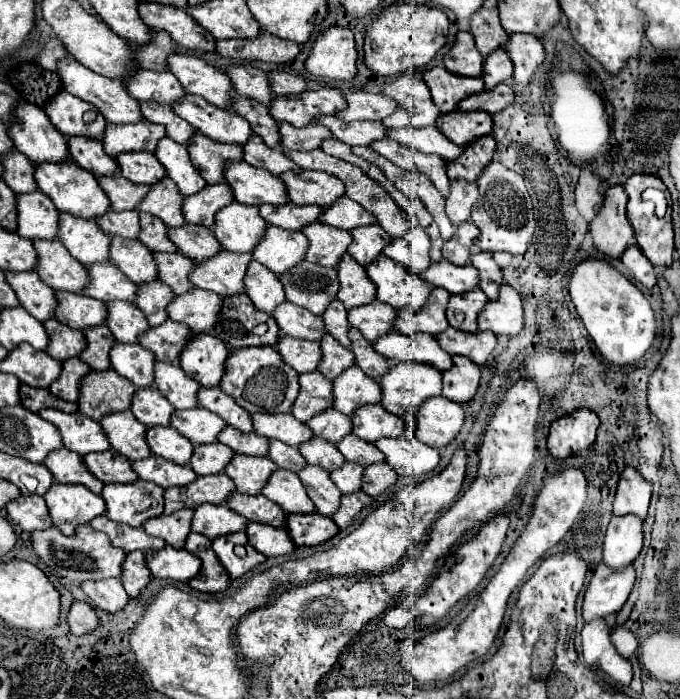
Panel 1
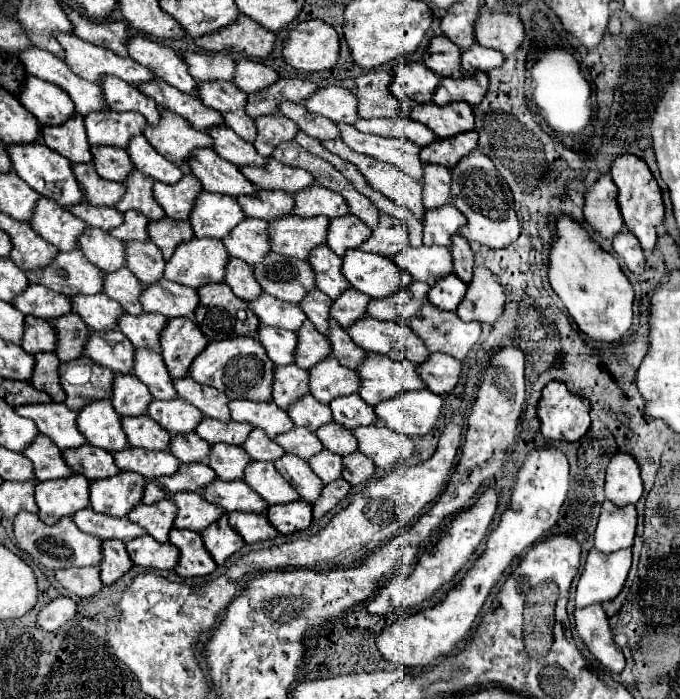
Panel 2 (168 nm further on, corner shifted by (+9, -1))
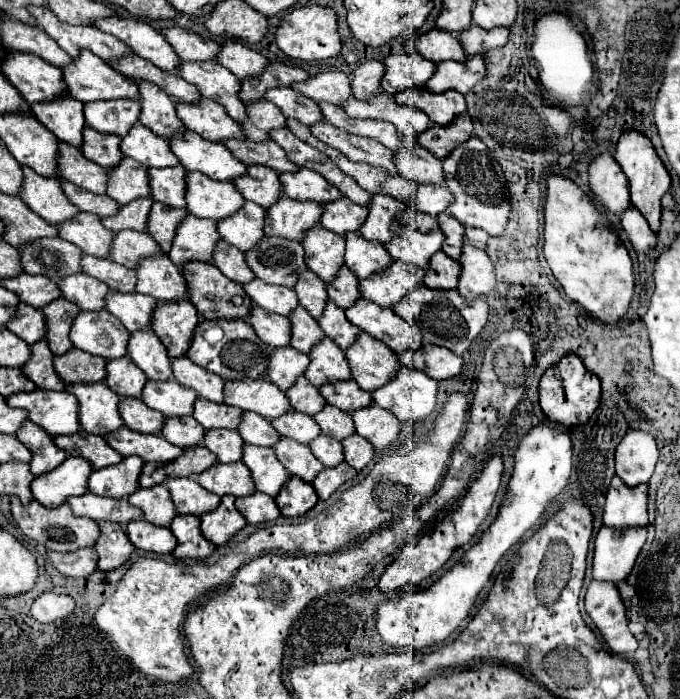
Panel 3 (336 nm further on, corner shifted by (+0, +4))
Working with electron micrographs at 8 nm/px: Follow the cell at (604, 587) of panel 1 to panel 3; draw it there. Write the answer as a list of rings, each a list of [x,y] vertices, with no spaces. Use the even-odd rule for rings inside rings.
[[[602,527],[594,541],[594,579],[614,585],[624,581],[630,575],[644,541],[646,529],[626,531],[626,535],[618,535],[618,531],[610,531],[610,527]]]

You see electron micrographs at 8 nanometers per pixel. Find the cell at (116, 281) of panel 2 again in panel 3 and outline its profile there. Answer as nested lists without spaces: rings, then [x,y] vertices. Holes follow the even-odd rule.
[[[92,255],[82,257],[82,271],[86,275],[92,275],[100,281],[104,281],[110,289],[120,291],[120,293],[134,293],[136,291],[136,271],[122,267],[120,263],[108,261],[108,259],[98,259]]]

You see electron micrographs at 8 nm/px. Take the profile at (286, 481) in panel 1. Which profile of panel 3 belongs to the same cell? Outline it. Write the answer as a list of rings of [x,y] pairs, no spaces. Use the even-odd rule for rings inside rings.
[[[244,445],[244,457],[242,461],[252,473],[256,491],[262,491],[270,497],[276,497],[278,491],[290,481],[290,473],[278,463],[278,457],[274,455],[274,449],[270,447],[254,447]]]

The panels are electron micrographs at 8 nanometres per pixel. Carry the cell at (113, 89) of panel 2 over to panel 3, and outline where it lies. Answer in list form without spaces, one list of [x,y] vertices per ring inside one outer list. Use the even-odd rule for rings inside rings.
[[[82,51],[78,61],[64,67],[64,79],[70,87],[70,97],[90,103],[108,99],[140,99],[138,85],[126,75],[112,69],[104,59],[90,51]]]

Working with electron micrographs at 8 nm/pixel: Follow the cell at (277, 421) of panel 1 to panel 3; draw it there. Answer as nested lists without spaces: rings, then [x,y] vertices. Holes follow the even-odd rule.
[[[242,379],[238,383],[226,381],[224,403],[230,407],[240,407],[242,411],[254,411],[268,421],[292,409],[286,393],[266,379]]]

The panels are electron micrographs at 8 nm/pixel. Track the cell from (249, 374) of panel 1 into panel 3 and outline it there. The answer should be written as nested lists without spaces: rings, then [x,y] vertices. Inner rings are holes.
[[[218,319],[218,321],[202,321],[196,329],[192,347],[186,357],[192,359],[202,369],[208,369],[220,375],[224,381],[240,381],[240,379],[262,379],[268,369],[268,345],[256,335],[252,325],[244,319]]]

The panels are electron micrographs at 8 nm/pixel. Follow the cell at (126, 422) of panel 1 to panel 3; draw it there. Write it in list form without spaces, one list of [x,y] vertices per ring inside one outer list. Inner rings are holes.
[[[80,383],[66,387],[76,395],[80,403],[80,425],[86,433],[106,437],[112,431],[124,427],[124,421],[118,413],[120,397],[104,383]]]

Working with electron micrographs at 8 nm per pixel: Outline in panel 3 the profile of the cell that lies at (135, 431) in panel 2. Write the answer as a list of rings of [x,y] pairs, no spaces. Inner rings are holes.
[[[122,399],[120,415],[128,429],[146,433],[146,435],[160,435],[166,421],[166,417],[160,411],[146,407],[142,399]]]

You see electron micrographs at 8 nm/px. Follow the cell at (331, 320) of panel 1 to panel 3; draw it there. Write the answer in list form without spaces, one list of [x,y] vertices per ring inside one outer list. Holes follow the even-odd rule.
[[[306,271],[306,275],[302,275],[302,279],[298,279],[294,291],[298,293],[298,301],[300,305],[314,317],[320,319],[328,301],[328,285],[318,279],[318,275],[314,275],[312,271]]]

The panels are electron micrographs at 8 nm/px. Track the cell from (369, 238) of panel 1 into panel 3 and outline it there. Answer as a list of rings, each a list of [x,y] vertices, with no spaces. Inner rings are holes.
[[[342,197],[334,203],[324,205],[324,213],[320,219],[320,225],[326,227],[328,231],[346,237],[346,233],[358,233],[362,223],[366,221],[368,209],[352,203],[350,199]]]

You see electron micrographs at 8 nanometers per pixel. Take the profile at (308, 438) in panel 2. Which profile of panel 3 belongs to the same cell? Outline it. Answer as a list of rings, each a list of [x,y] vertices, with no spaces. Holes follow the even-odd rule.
[[[288,411],[286,415],[274,419],[272,425],[282,437],[290,437],[302,445],[308,445],[312,439],[320,435],[318,423],[310,415],[298,411]]]

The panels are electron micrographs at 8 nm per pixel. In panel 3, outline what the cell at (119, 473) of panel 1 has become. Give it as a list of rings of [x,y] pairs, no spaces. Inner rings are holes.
[[[80,431],[76,435],[60,435],[54,437],[54,443],[64,449],[68,455],[78,455],[92,463],[94,469],[104,469],[110,465],[120,463],[124,457],[118,455],[104,437],[90,435],[86,431]]]

